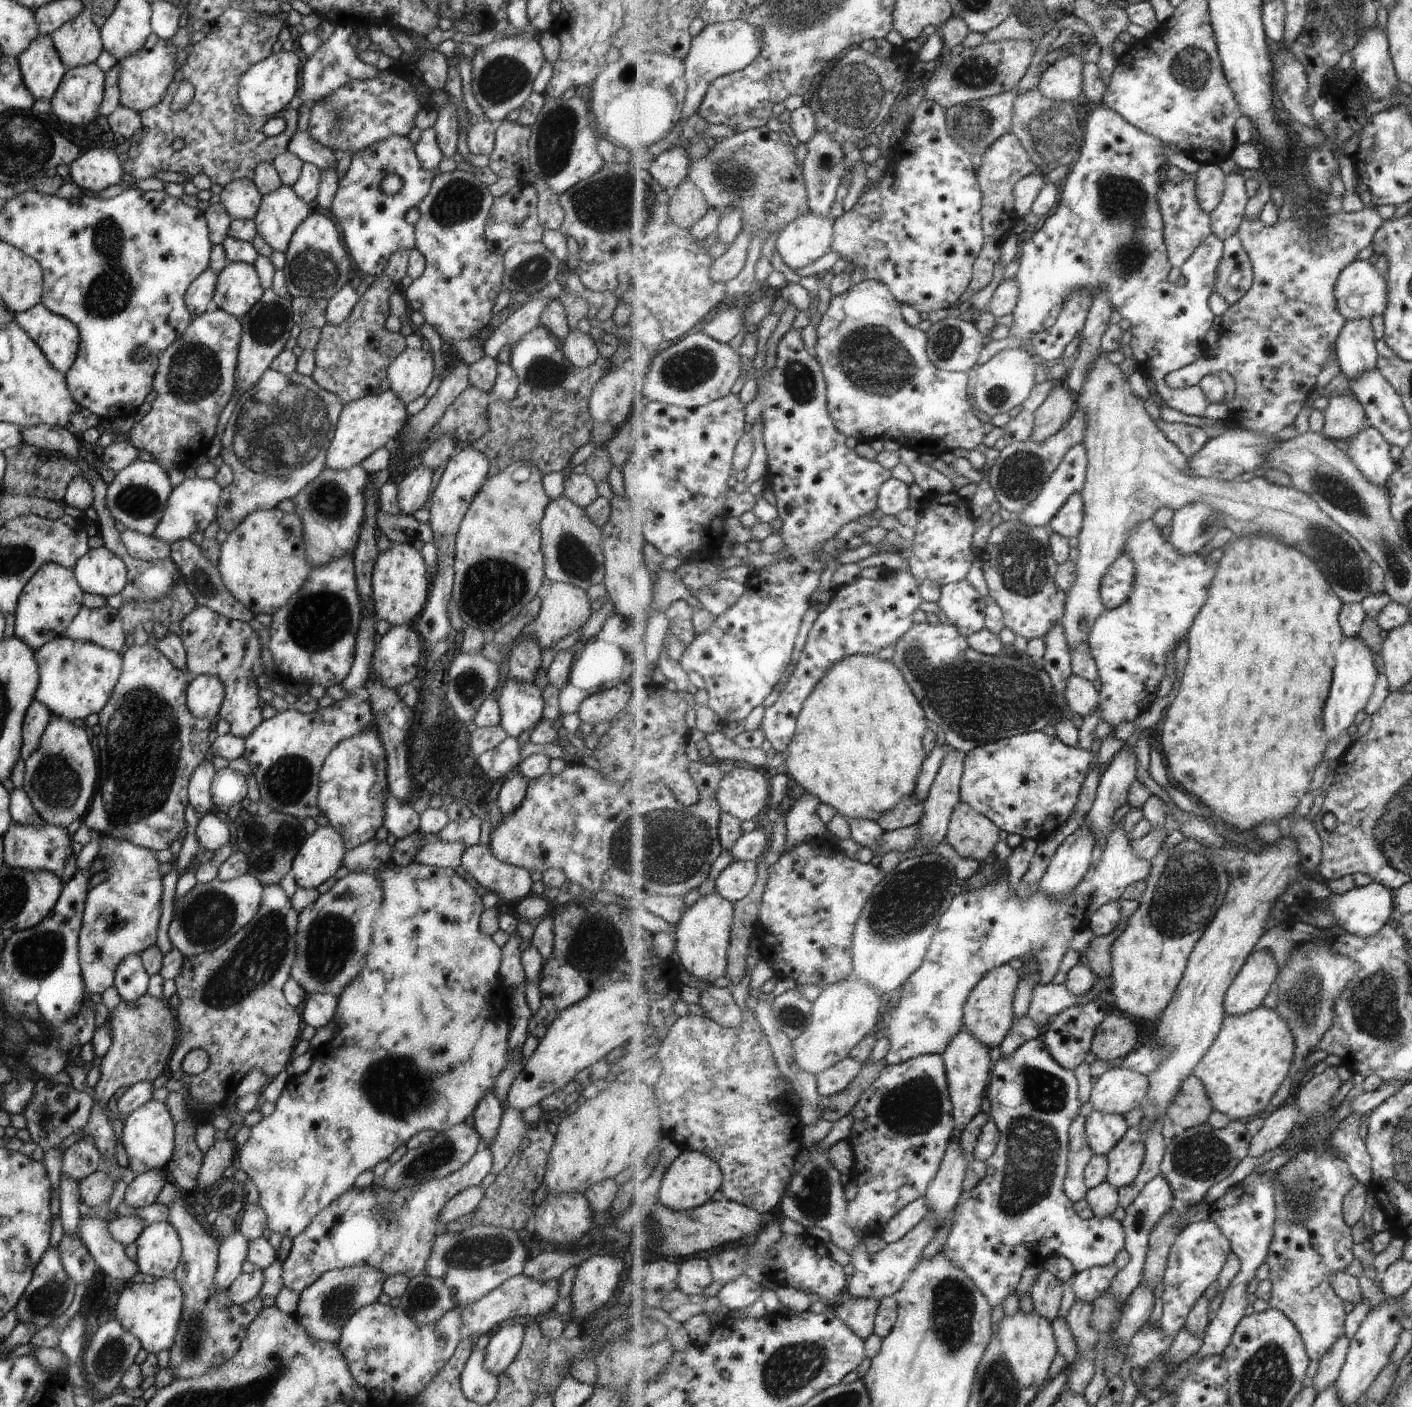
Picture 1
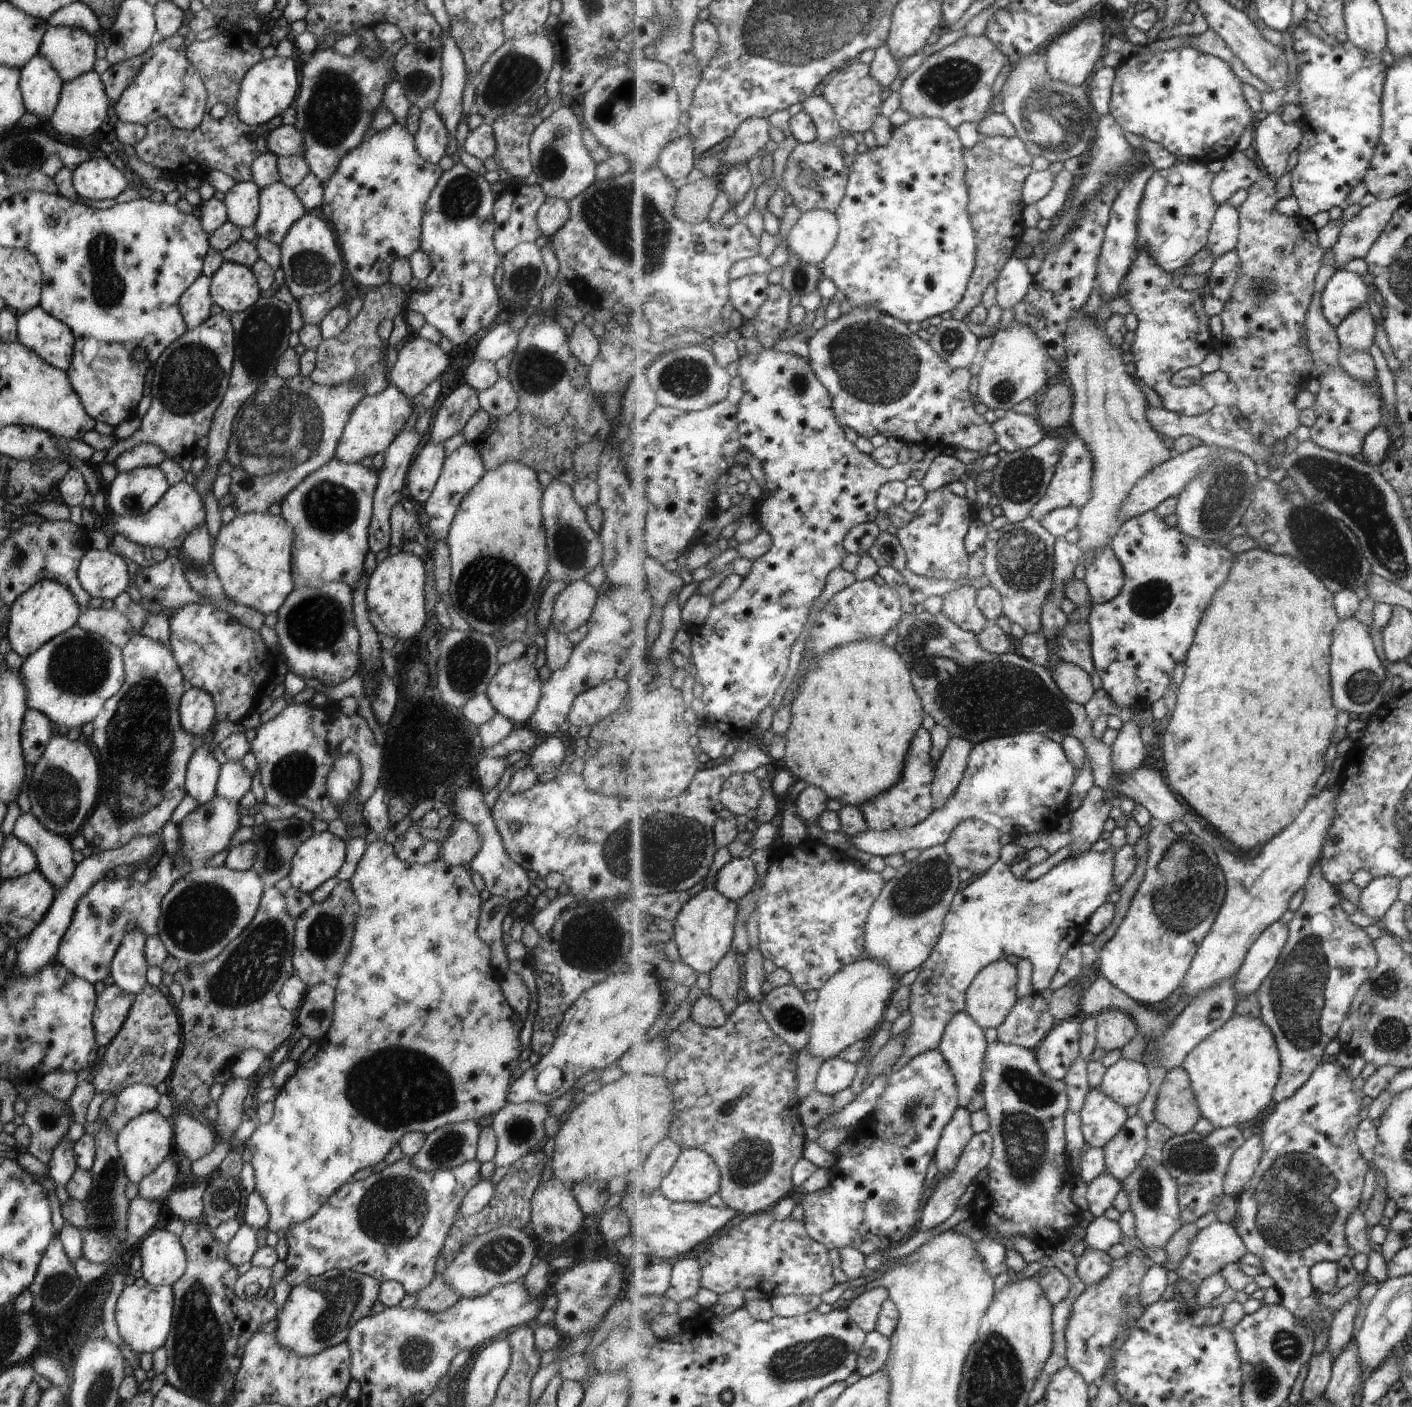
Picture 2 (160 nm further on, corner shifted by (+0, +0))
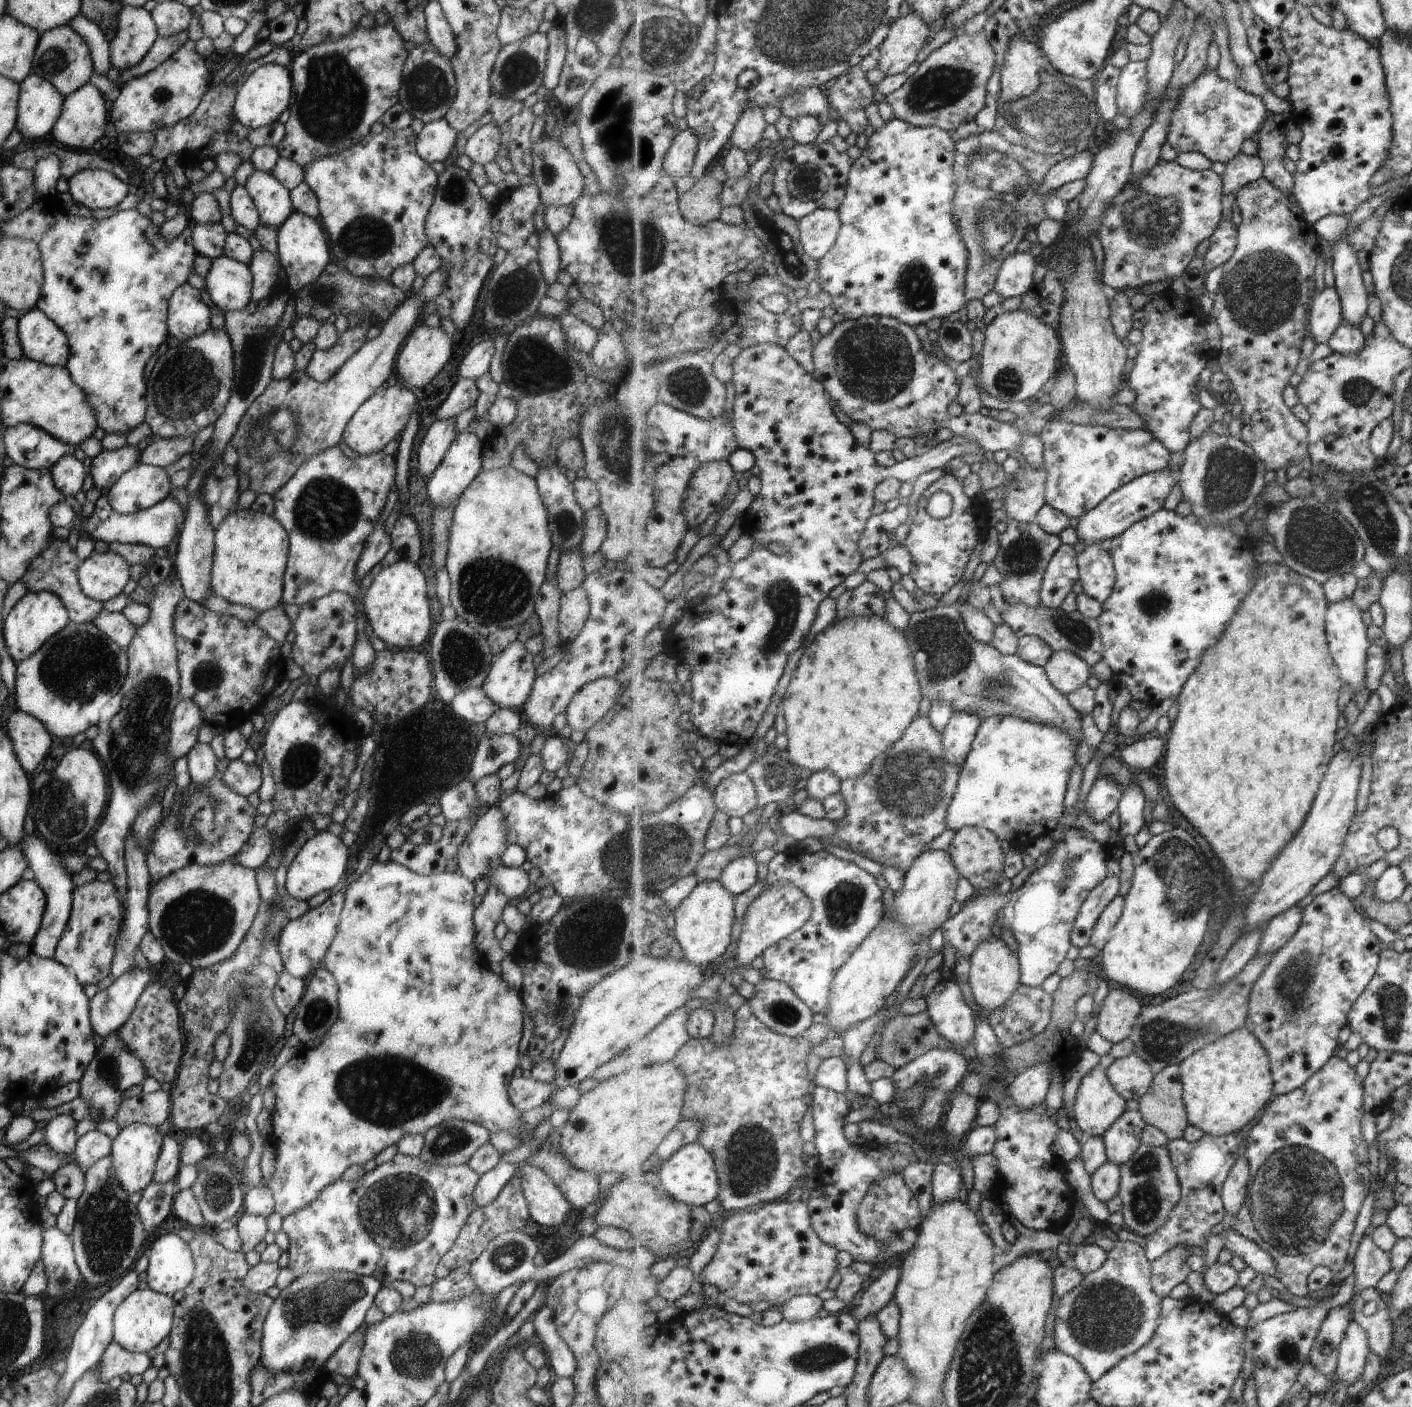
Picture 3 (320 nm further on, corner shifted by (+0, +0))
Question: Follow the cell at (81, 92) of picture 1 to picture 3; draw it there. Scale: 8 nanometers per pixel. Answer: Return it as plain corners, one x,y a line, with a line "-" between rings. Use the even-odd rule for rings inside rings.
87,82
75,92
64,96
59,118
52,126
50,133
55,142
64,147
75,151
89,151
91,146
102,137
105,130
105,122
107,121
107,110
105,110
103,94

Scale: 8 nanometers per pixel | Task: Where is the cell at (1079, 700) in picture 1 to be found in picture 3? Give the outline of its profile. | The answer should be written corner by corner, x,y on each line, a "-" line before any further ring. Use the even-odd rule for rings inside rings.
1067,650
1054,652
1045,669
1047,678
1062,695
1068,695
1082,686
1087,686
1089,671
1091,672
1085,660

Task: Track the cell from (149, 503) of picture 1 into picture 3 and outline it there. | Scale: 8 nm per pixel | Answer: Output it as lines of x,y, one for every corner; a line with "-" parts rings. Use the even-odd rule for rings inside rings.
137,464
115,480
106,497
115,512
134,513
164,500
169,495
169,482
163,468

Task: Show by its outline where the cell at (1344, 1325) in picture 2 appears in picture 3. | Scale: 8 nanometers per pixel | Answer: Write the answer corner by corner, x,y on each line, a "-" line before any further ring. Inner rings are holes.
1368,1233
1360,1241
1353,1264
1355,1283
1352,1299
1364,1289
1376,1288
1393,1270
1388,1253
1383,1251

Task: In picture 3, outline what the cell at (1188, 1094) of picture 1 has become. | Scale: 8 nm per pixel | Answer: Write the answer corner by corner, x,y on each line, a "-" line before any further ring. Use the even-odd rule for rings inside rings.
1180,1065
1168,1066
1156,1074
1153,1086
1138,1104
1148,1124
1165,1132
1169,1140
1181,1139
1190,1122

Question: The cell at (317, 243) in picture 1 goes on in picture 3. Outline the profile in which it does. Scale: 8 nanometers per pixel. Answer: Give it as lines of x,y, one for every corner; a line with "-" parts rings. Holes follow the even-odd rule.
291,211
290,215
276,230
276,254
279,266
286,273
283,288
290,292
298,291
303,285
315,280
316,276
326,267
329,260
333,260
328,248
329,243
323,228
309,215

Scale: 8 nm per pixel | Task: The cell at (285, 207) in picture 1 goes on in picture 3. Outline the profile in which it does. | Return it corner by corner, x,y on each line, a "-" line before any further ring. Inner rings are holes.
253,169
243,185
258,212
259,225
267,225
275,230
293,211
290,191
279,184
269,172

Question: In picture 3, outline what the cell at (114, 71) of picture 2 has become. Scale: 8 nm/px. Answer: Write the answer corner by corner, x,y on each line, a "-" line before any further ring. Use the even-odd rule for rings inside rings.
187,29
168,37
157,37
137,64
119,72
120,78
118,83
114,83
115,87
120,88
131,77
141,76
152,70
155,68
155,65
167,60
167,57
171,56
187,39

